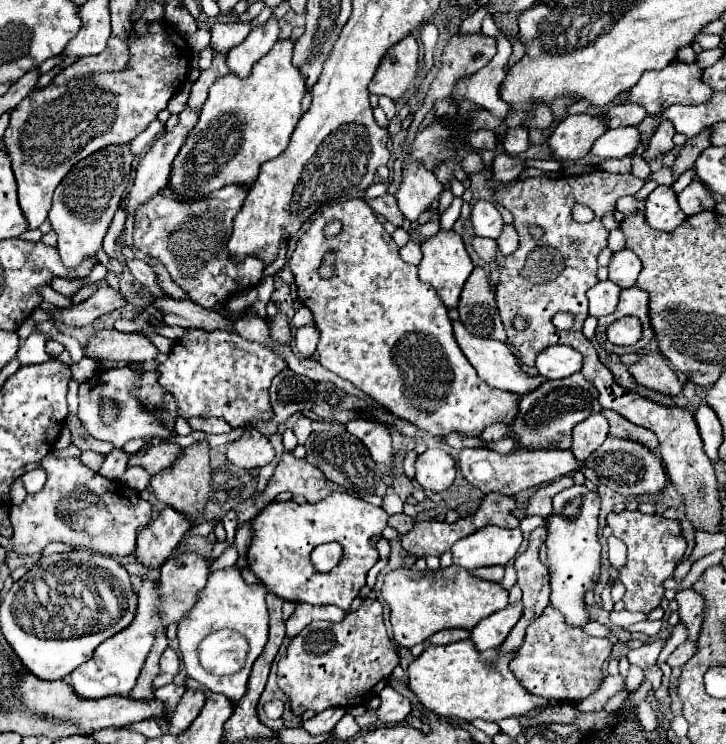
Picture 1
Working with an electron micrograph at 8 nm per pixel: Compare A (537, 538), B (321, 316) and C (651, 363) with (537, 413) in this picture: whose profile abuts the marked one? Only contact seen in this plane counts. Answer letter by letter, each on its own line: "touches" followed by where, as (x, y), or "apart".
A: apart
B: touches (516, 411)
C: apart

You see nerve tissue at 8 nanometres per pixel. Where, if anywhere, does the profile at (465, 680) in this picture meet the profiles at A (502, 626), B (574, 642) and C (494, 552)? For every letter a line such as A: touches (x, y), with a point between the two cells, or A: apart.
A: touches (478, 649)
B: touches (522, 685)
C: apart

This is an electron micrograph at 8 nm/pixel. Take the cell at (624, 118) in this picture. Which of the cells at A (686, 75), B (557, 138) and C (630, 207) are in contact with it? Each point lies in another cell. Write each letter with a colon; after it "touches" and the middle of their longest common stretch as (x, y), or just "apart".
A: touches (636, 104)
B: touches (604, 120)
C: apart

